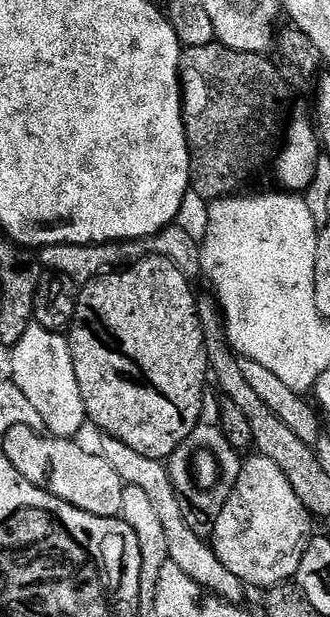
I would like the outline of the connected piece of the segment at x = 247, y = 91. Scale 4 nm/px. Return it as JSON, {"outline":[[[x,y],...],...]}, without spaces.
{"outline":[[[217,41],[183,50],[180,82],[182,84],[182,120],[190,154],[190,186],[207,201],[231,198],[245,188],[242,186],[253,175],[260,174],[265,167],[267,170],[268,164],[279,150],[280,140],[284,135],[284,124],[288,119],[287,85],[280,77],[277,67],[266,55],[228,49],[223,43]]]}

